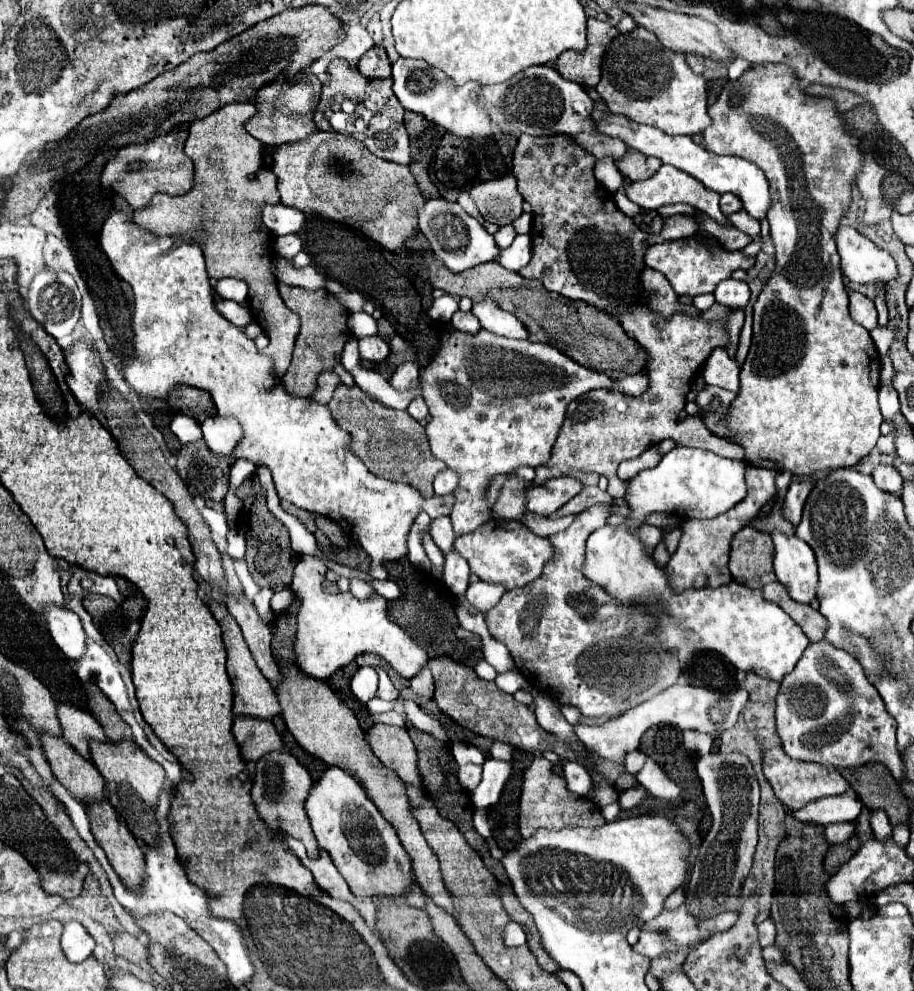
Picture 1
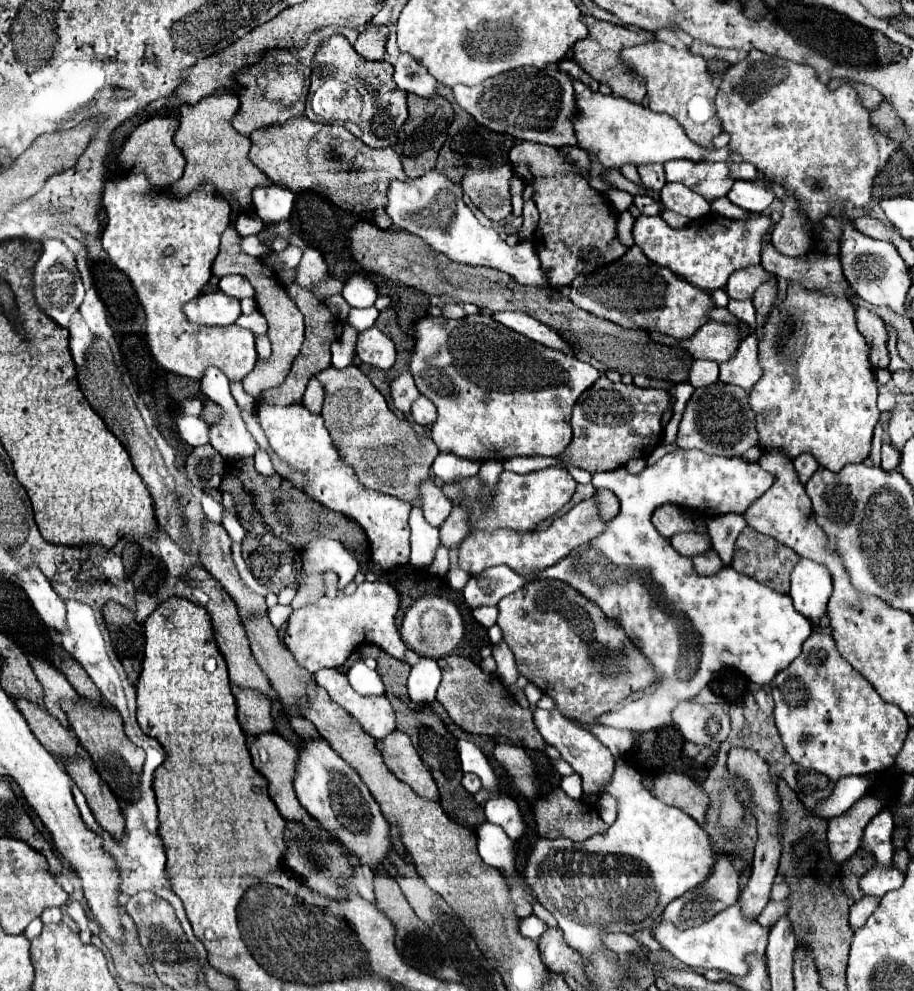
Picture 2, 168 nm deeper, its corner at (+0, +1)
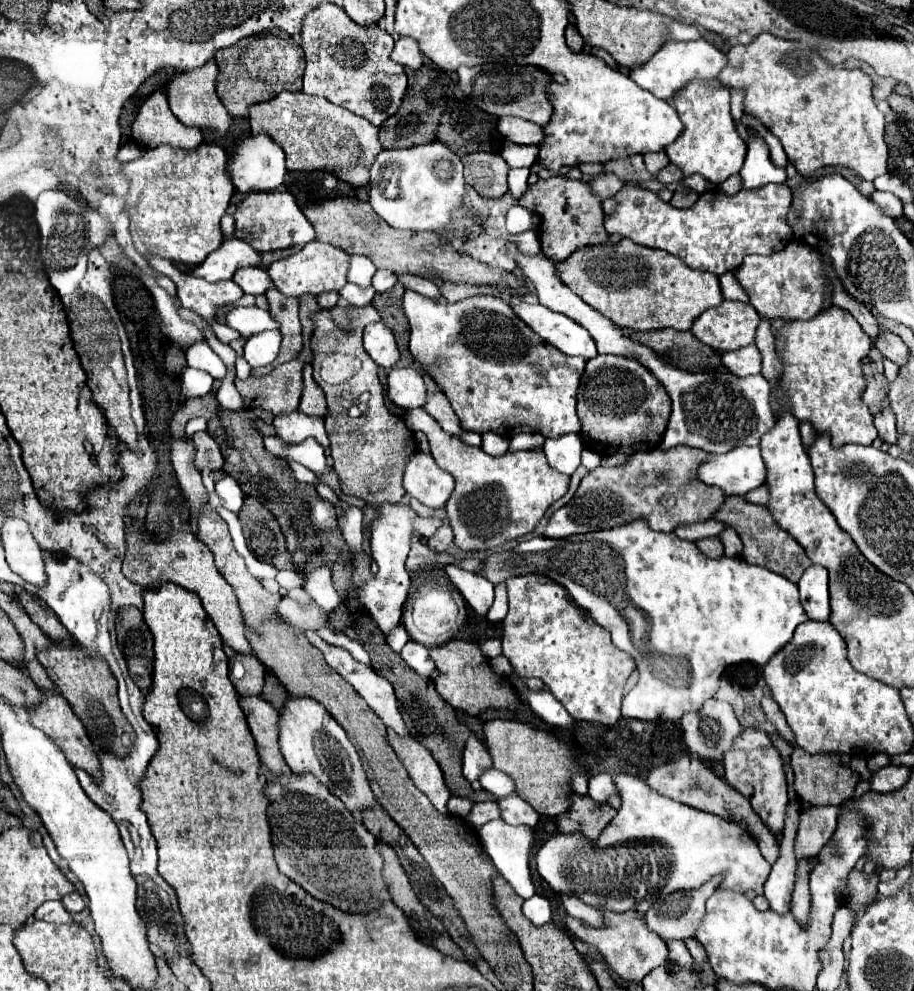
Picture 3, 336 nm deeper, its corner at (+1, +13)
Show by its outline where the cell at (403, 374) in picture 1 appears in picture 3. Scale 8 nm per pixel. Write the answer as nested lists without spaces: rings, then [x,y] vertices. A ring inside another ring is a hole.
[[[391,368],[387,376],[387,396],[405,410],[421,408],[425,402],[425,382],[417,368]]]

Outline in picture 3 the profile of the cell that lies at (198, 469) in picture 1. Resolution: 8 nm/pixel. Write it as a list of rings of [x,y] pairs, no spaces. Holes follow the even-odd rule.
[[[197,432],[191,436],[195,444],[195,466],[199,470],[221,470],[223,466],[223,456],[219,452],[217,442],[207,434],[207,432]]]

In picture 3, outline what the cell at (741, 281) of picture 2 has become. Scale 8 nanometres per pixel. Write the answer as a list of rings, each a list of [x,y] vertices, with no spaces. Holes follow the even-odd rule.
[[[791,240],[781,252],[771,256],[743,258],[743,264],[735,270],[735,278],[747,292],[753,308],[771,320],[809,320],[829,302],[829,290],[819,264],[819,252],[801,240]]]

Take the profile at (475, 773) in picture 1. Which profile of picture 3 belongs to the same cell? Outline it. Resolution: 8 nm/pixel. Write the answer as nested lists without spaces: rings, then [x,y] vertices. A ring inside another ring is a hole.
[[[471,736],[467,740],[465,754],[463,754],[463,776],[469,782],[473,782],[491,766],[493,766],[493,762],[491,762],[487,748],[477,740],[477,736]]]

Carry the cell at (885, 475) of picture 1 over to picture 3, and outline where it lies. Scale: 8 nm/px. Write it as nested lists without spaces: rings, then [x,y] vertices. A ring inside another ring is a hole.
[[[885,408],[883,412],[879,412],[879,414],[875,416],[875,428],[877,428],[877,432],[879,432],[879,438],[881,438],[885,444],[893,446],[893,444],[897,442],[895,416],[891,414],[889,408]]]

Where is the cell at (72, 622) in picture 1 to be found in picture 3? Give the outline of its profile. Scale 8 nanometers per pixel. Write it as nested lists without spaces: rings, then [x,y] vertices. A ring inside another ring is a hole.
[[[7,518],[1,530],[1,542],[5,548],[7,564],[25,582],[41,588],[47,584],[45,560],[37,540],[33,538],[29,524],[21,518]]]

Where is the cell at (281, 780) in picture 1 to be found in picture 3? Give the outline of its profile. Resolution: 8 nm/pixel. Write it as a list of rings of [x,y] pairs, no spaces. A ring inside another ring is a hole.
[[[239,698],[239,702],[263,766],[273,778],[281,778],[285,774],[285,758],[279,750],[279,712],[263,698]]]

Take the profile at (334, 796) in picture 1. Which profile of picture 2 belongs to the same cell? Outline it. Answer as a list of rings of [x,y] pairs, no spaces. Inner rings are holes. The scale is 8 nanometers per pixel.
[[[324,738],[304,740],[302,750],[298,752],[296,774],[294,774],[294,790],[300,804],[314,816],[326,830],[334,830],[336,838],[362,862],[372,870],[378,868],[382,858],[388,856],[390,850],[390,826],[380,812],[378,802],[364,786],[360,774],[340,758],[336,750]]]

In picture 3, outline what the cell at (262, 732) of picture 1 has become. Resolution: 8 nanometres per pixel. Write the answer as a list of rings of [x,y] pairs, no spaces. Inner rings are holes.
[[[235,654],[231,658],[231,682],[243,698],[261,696],[265,684],[265,666],[255,656]],[[235,668],[241,668],[241,678],[235,674]]]

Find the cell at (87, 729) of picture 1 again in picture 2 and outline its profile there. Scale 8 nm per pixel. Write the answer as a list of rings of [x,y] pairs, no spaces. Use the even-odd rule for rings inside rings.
[[[30,656],[30,666],[34,670],[34,674],[38,676],[42,688],[44,688],[44,708],[56,716],[60,720],[62,726],[70,726],[66,712],[60,708],[60,700],[68,698],[68,700],[78,700],[78,692],[70,686],[70,682],[66,680],[66,676],[56,670],[52,664],[48,664],[44,658],[36,658]]]

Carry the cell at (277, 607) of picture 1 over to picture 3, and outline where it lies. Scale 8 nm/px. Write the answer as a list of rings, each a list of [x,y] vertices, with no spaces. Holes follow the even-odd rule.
[[[281,570],[277,574],[277,582],[283,590],[293,590],[293,588],[301,586],[301,574],[295,570]]]

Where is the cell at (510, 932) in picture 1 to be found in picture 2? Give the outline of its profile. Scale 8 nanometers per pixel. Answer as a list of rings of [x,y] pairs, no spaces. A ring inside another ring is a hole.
[[[534,914],[528,916],[528,918],[524,918],[524,920],[520,920],[520,934],[526,936],[526,938],[530,938],[530,940],[538,940],[544,934],[546,928],[548,928],[546,922],[542,922]]]

